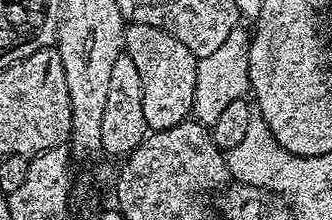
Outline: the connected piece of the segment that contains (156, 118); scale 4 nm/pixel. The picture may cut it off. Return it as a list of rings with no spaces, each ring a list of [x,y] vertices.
[[[129,23],[124,30],[124,52],[142,78],[142,118],[153,132],[170,130],[192,115],[197,56],[190,54],[174,34],[158,30],[158,26]]]

